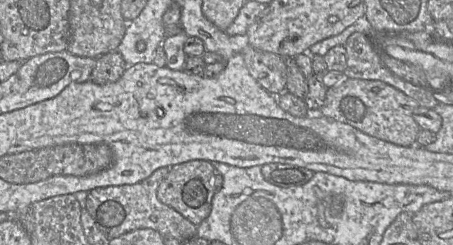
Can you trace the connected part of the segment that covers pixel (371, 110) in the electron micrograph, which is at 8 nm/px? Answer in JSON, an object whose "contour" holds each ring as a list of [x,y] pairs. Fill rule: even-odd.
{"contour":[[[348,78],[328,88],[324,105],[319,113],[314,114],[349,124],[365,134],[396,145],[411,146],[421,131],[413,117],[417,107],[415,100],[385,82]]]}

